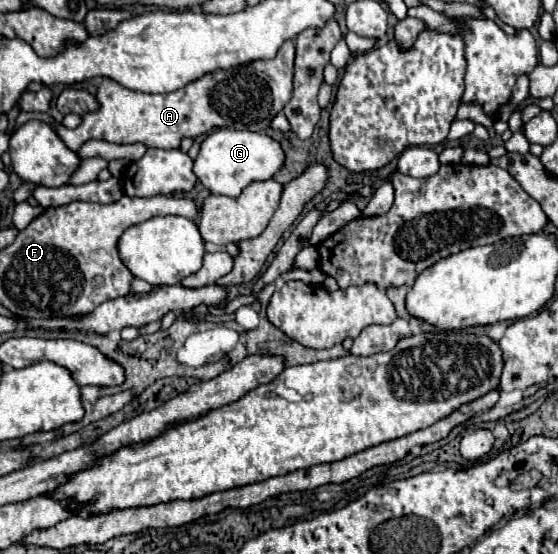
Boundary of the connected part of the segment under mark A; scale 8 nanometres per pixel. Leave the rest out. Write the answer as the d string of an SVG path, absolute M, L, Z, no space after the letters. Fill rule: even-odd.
M287 40L273 60L257 60L251 64L235 66L233 70L215 70L191 84L167 92L167 94L145 94L129 90L111 78L103 78L95 98L99 100L99 110L83 116L79 128L70 130L62 123L55 124L49 114L19 114L17 126L27 120L43 120L53 124L59 138L69 150L79 150L87 140L105 140L115 144L141 142L147 148L179 148L181 138L197 138L211 132L213 128L235 128L263 132L269 128L271 120L283 110L291 100L293 92L293 58L295 42Z

